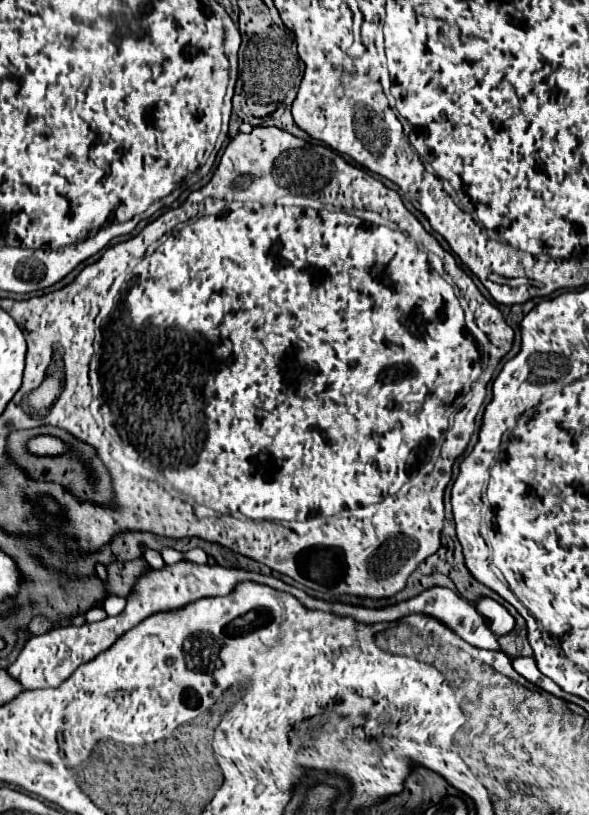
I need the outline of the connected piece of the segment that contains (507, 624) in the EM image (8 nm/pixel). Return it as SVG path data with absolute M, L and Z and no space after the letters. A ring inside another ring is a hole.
M480 598L476 602L476 608L478 612L484 616L486 624L490 626L490 630L496 634L496 636L506 636L512 632L514 628L514 618L508 614L508 610L498 604L496 600L492 598Z

